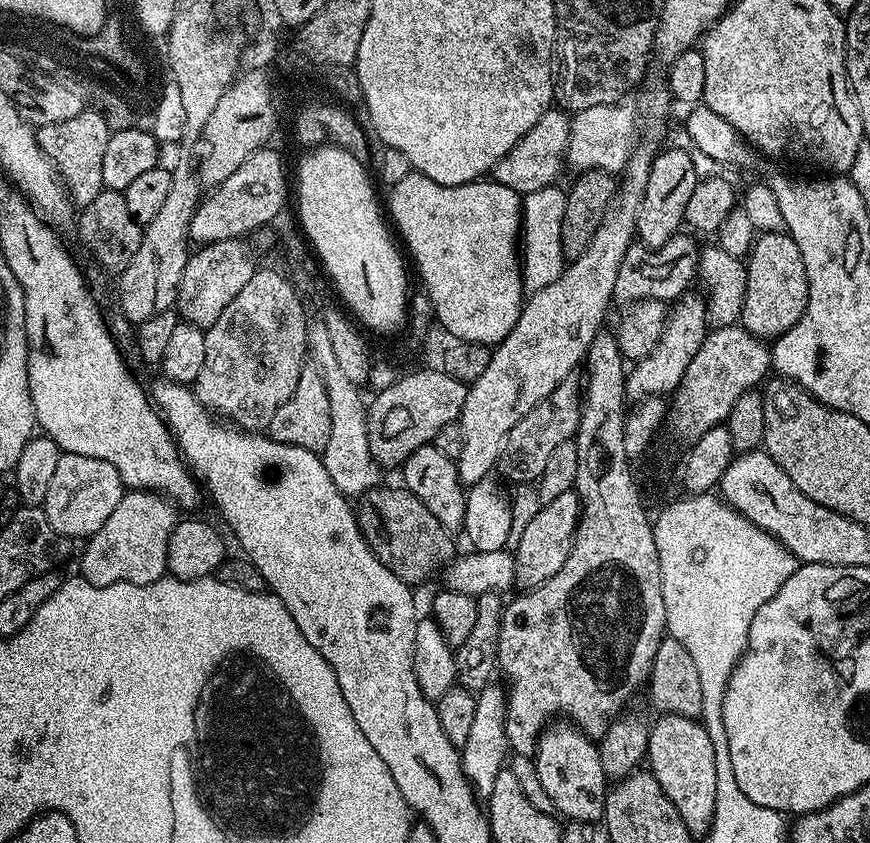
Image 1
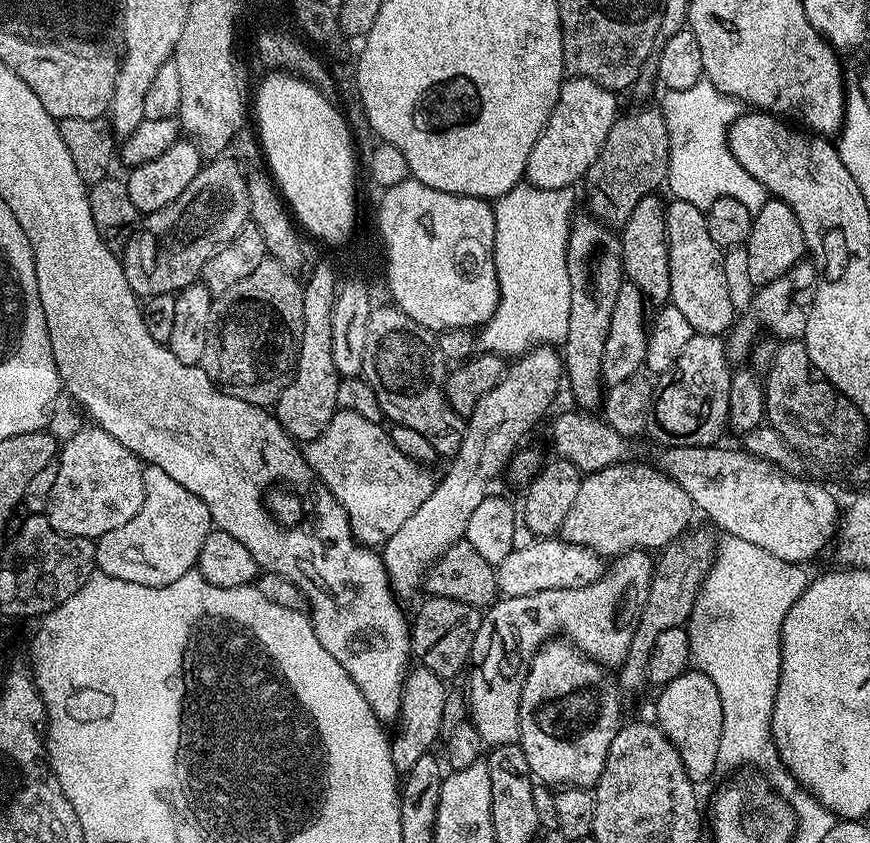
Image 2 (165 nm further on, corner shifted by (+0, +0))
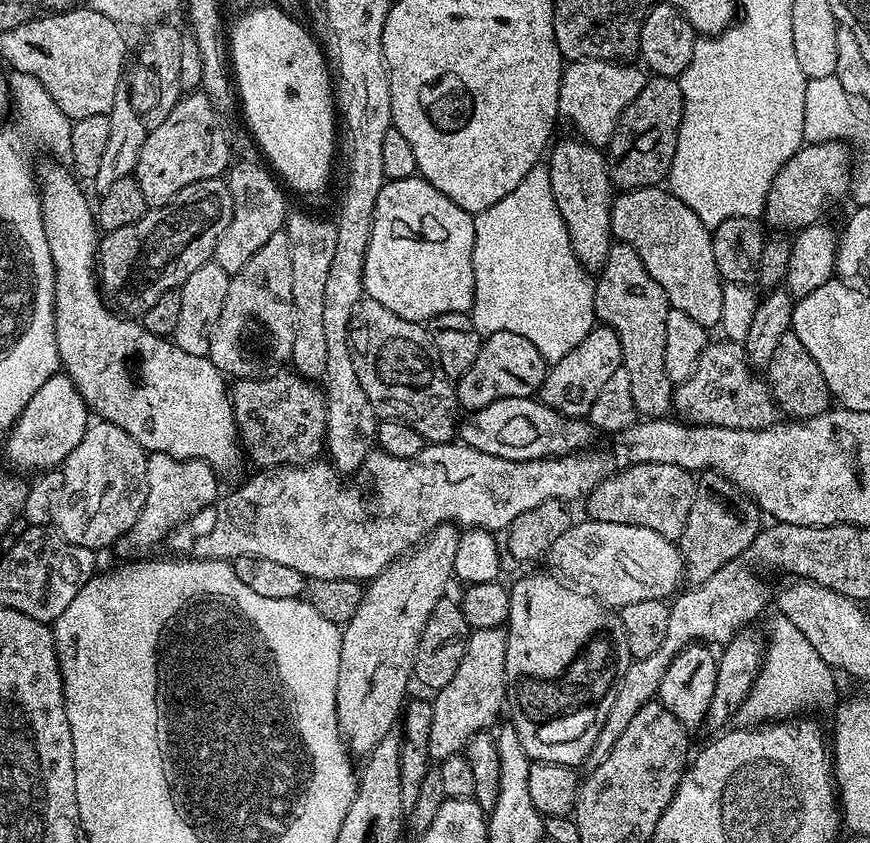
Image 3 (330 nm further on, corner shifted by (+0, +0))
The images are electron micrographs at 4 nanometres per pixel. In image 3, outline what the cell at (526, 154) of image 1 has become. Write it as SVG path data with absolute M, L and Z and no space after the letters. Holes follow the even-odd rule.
M574 60L561 71L560 74L560 116L568 119L576 127L575 135L579 139L593 144L594 147L603 149L616 132L620 115L642 94L642 86L646 79L643 67L635 68L632 62L617 62L614 60Z

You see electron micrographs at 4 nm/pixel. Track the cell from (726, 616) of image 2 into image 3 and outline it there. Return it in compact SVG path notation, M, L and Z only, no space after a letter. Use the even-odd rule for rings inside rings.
M776 614L768 624L766 647L762 657L760 673L748 691L748 697L740 704L735 719L744 726L760 726L765 722L776 722L781 718L791 717L799 708L835 709L838 703L834 670L806 642L806 636L794 622L785 616Z

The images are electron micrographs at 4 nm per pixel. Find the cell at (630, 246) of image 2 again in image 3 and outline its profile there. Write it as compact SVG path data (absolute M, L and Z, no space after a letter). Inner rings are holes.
M623 242L613 243L610 254L604 258L604 267L600 269L594 283L596 318L603 327L614 329L618 340L622 342L622 367L626 374L630 374L630 390L637 413L644 418L667 417L668 408L673 407L674 386L666 374L666 314L670 305L662 286L658 286L654 278L650 278L646 266L642 266L642 258L638 258L635 250Z

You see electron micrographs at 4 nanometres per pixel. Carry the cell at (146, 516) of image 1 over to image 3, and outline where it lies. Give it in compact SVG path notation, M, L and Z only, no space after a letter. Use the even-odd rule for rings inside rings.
M161 452L151 453L146 466L146 506L142 506L138 522L134 522L134 526L128 531L126 543L132 548L152 548L167 538L168 531L175 524L198 515L203 508L211 509L218 499L216 479L216 469L204 460L179 460Z

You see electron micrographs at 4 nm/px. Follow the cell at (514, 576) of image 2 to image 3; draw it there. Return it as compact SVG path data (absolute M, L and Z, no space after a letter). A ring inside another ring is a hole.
M581 520L581 524L573 522L546 554L546 560L569 585L596 597L613 610L631 606L633 602L667 601L681 591L686 573L675 541L645 527Z

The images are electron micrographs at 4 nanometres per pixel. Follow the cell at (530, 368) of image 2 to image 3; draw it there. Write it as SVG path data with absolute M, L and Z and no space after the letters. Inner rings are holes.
M439 524L429 536L425 536L415 548L407 555L403 555L400 559L396 559L392 564L386 566L380 574L372 580L367 581L364 588L364 597L358 606L358 610L354 610L354 618L350 618L350 622L343 625L342 635L340 637L340 661L338 662L338 686L336 687L336 713L338 714L338 726L340 734L344 737L349 753L355 754L360 758L367 757L372 752L378 742L382 742L382 738L386 738L388 732L393 731L397 727L398 721L402 716L402 709L406 703L408 692L408 680L413 679L414 665L416 662L416 651L418 650L418 642L422 638L422 630L426 626L426 618L430 618L430 610L434 610L434 606L438 606L438 602L445 599L448 583L454 580L454 554L458 554L458 542L460 541L461 529L454 524Z

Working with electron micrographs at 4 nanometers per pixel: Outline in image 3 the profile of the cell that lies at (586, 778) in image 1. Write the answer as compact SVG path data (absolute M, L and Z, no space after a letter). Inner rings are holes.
M536 572L533 576L524 576L516 585L511 585L508 597L510 598L510 614L506 625L506 708L512 716L510 723L514 730L518 730L518 739L526 749L529 760L541 764L567 764L569 766L580 766L585 763L594 746L598 742L598 734L606 722L606 714L610 714L610 706L614 703L614 694L618 694L618 682L622 674L626 674L626 666L633 659L630 654L630 646L626 646L626 630L622 630L622 622L619 615L613 609L607 608L603 602L594 596L589 596L583 590L577 590L569 586L563 579L555 575L547 576L544 572Z

